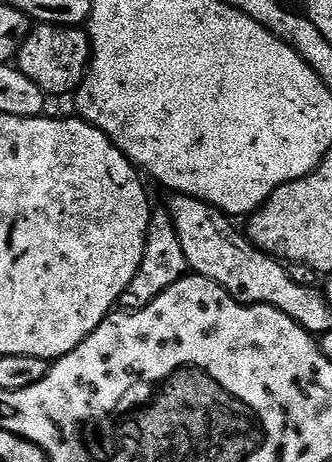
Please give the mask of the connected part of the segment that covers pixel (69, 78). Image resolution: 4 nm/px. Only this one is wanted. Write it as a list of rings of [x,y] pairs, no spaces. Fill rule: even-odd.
[[[38,24],[31,27],[24,46],[20,46],[16,57],[16,67],[40,90],[46,92],[47,97],[66,96],[78,91],[86,71],[90,69],[90,33],[85,27],[68,24]]]

